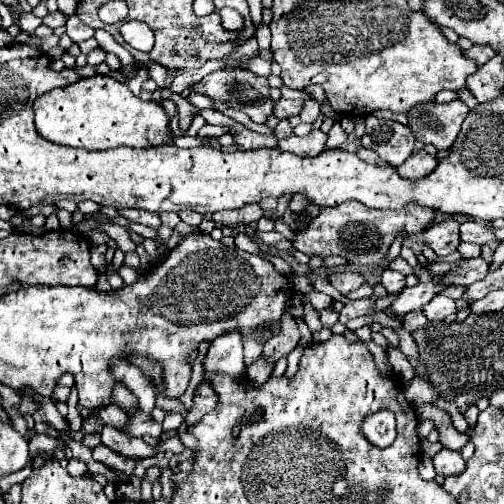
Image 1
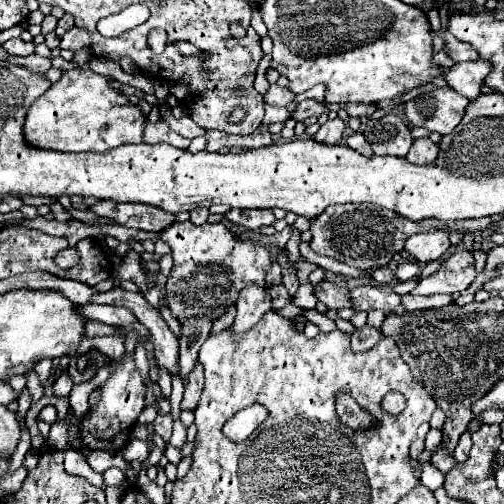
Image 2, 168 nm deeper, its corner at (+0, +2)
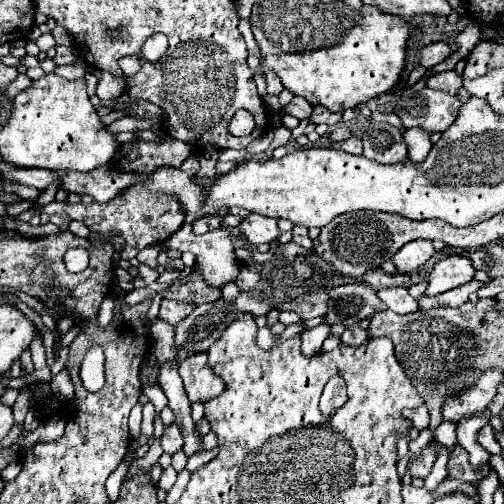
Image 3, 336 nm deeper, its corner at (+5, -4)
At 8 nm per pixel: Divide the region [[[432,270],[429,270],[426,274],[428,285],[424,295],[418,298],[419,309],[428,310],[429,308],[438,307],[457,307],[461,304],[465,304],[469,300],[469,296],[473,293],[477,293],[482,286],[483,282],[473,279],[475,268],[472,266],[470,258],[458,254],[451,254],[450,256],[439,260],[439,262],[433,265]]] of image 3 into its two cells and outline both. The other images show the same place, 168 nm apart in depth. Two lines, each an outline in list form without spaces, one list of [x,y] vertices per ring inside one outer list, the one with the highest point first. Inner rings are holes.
[[[458,254],[439,260],[426,274],[428,285],[424,295],[437,296],[452,288],[462,286],[474,278],[475,268],[470,258]]]
[[[472,279],[472,281],[466,282],[466,284],[463,284],[462,286],[452,288],[452,290],[448,290],[448,292],[443,292],[442,294],[437,294],[437,296],[421,295],[418,298],[419,309],[428,310],[429,308],[454,308],[461,306],[461,304],[468,302],[468,297],[472,292],[477,293],[484,285],[483,282],[478,282],[478,280]]]

